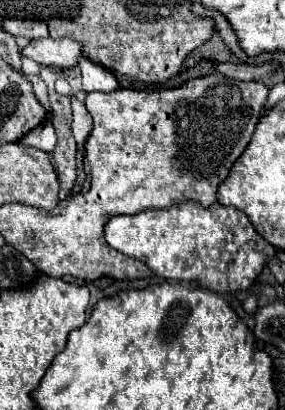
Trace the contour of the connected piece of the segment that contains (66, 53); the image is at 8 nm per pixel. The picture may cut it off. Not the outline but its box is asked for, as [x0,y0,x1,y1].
[21,38,85,70]

